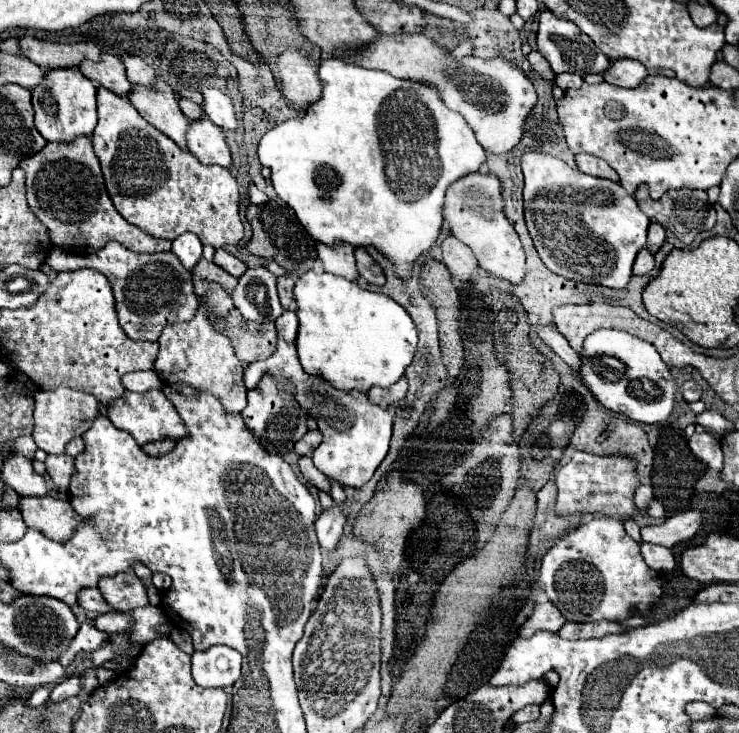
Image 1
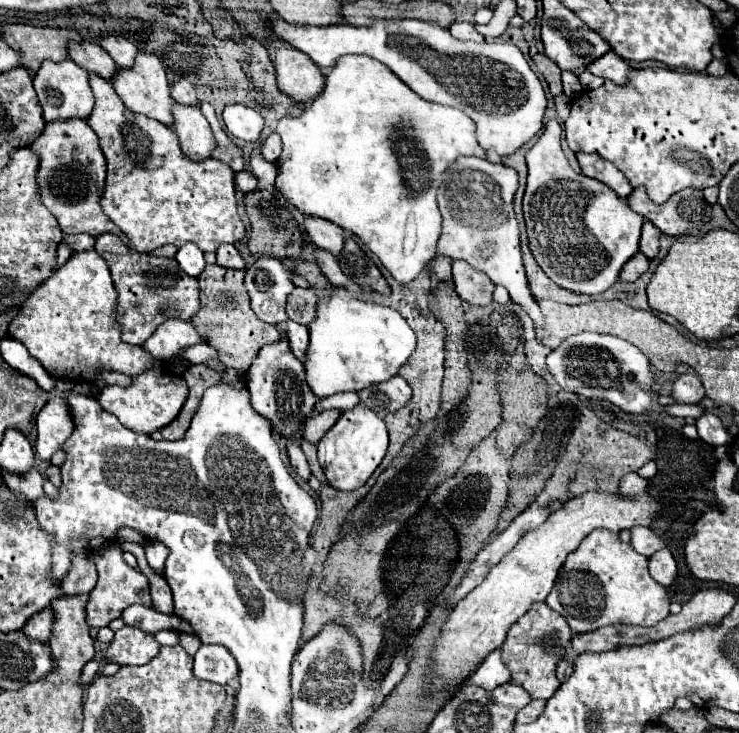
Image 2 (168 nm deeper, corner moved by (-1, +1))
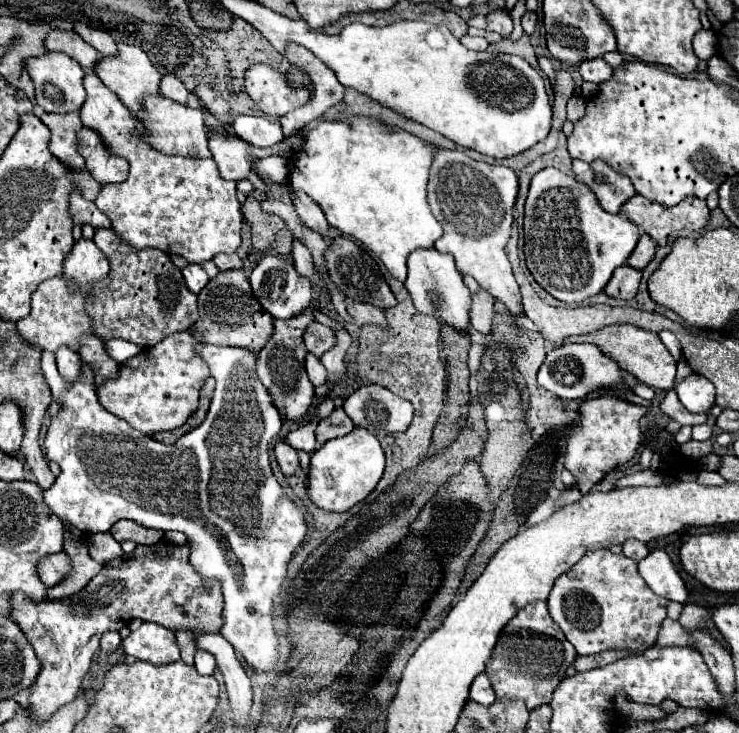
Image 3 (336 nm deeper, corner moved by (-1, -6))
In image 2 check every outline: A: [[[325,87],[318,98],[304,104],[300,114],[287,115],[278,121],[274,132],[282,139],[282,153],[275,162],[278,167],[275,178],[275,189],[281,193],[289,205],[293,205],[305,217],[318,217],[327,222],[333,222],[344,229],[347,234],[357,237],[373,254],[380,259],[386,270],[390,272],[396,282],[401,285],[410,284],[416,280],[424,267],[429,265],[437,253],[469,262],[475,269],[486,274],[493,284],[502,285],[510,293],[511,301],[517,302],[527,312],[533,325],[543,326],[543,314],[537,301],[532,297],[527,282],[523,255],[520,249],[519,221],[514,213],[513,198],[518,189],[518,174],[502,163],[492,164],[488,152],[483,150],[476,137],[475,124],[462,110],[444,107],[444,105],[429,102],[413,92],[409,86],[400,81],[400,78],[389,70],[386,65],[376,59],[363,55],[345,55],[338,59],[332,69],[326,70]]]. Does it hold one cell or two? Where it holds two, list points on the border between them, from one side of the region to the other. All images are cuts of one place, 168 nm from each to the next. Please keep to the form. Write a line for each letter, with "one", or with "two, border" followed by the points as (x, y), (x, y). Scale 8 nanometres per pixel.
A: two, border (488, 158), (462, 155), (443, 172), (436, 195), (441, 217), (437, 252)

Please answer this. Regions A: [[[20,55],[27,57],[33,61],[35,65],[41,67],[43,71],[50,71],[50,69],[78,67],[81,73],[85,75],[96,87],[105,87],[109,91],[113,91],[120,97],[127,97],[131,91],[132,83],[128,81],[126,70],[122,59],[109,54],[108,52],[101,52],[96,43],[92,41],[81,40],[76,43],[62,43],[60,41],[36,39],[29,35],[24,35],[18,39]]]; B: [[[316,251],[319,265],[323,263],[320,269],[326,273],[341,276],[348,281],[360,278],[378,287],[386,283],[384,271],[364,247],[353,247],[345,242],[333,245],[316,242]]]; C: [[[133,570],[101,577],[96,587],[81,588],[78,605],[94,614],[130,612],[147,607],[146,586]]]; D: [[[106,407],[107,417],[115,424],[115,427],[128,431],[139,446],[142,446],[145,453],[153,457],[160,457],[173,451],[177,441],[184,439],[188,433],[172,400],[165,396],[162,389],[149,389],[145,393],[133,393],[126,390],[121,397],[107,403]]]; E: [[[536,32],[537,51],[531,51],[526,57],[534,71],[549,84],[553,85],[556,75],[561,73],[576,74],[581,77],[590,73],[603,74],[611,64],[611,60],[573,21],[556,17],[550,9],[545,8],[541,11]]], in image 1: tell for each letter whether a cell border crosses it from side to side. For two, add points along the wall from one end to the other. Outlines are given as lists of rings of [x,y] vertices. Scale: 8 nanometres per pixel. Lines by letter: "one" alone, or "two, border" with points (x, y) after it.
A: two, border (101, 52), (99, 59), (93, 61), (85, 58), (78, 66)
B: two, border (354, 247), (355, 268), (359, 277)
C: two, border (95, 588), (102, 599), (113, 611)
D: two, border (176, 441), (173, 438), (160, 438), (147, 441), (141, 445)
E: two, border (538, 50), (548, 62), (556, 74)

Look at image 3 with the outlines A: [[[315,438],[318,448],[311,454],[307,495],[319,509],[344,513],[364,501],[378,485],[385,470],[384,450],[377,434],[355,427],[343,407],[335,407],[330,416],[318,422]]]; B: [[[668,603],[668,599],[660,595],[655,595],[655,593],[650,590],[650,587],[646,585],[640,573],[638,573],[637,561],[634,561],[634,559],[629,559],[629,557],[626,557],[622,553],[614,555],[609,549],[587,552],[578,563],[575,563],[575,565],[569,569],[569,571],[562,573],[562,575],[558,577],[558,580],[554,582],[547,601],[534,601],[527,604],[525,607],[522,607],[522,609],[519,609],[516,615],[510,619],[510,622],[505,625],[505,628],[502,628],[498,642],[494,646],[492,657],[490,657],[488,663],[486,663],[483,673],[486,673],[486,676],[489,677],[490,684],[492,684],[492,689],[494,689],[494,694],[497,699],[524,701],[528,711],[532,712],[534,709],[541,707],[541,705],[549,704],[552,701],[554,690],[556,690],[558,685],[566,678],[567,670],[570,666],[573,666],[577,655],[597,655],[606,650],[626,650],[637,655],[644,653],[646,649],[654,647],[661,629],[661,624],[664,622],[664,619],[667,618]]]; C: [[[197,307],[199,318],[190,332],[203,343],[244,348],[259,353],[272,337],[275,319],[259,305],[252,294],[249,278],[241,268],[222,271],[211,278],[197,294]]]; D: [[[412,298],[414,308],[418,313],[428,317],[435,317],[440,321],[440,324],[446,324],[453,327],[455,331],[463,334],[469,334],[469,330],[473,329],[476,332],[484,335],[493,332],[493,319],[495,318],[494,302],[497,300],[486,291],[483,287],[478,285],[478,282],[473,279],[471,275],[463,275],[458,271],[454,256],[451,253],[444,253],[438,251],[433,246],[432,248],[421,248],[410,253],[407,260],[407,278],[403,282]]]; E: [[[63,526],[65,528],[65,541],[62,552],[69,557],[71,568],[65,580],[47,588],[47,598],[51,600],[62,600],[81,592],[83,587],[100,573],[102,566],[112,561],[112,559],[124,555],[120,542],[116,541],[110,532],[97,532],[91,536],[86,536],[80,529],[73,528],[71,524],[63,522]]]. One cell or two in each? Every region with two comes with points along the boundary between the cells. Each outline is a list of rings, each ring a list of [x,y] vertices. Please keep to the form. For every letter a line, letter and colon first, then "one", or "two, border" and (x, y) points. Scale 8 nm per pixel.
A: two, border (355, 428), (341, 436), (326, 440), (318, 447)
B: two, border (547, 601), (549, 616), (577, 654)
C: one
D: two, border (463, 276), (463, 283), (470, 293), (469, 321), (472, 328)
E: two, border (87, 536), (86, 541), (89, 554), (103, 565)

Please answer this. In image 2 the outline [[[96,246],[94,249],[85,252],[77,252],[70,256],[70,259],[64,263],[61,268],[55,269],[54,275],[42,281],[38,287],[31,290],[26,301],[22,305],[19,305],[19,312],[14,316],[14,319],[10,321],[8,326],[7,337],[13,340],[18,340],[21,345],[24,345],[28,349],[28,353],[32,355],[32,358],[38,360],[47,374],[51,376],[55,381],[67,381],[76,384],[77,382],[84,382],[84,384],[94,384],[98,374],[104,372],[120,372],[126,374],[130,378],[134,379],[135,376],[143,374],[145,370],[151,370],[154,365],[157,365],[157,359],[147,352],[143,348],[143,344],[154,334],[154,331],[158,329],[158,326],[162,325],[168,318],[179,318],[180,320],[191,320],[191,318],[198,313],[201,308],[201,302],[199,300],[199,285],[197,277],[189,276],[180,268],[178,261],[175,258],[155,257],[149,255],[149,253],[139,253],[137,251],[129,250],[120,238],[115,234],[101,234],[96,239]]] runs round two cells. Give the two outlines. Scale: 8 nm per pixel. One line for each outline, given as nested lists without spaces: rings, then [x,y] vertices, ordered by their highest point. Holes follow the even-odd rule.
[[[101,234],[96,239],[94,249],[99,256],[104,258],[114,289],[117,292],[117,319],[121,324],[122,341],[126,344],[143,345],[168,318],[179,318],[180,320],[191,320],[201,308],[199,300],[199,285],[197,277],[189,276],[180,268],[175,258],[155,257],[149,253],[139,253],[129,250],[120,238],[115,234]]]
[[[95,249],[77,252],[72,254],[61,268],[55,269],[52,277],[31,290],[26,301],[18,306],[18,314],[10,321],[7,337],[24,345],[32,358],[38,360],[55,381],[63,380],[73,385],[84,382],[92,385],[98,374],[105,370],[120,372],[134,379],[145,370],[151,370],[158,361],[143,345],[126,344],[122,341],[121,324],[118,323],[116,312],[117,303],[117,292],[104,258],[100,257]]]

